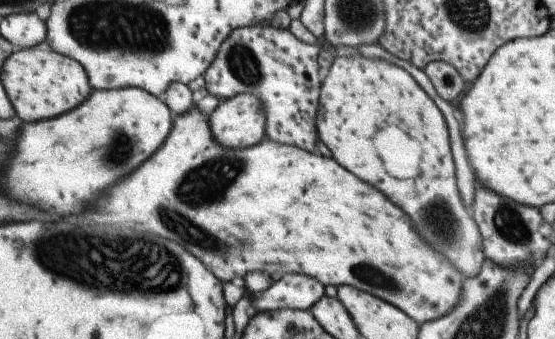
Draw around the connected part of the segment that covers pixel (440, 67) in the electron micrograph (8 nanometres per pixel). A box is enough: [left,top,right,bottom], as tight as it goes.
[422,60,464,102]

